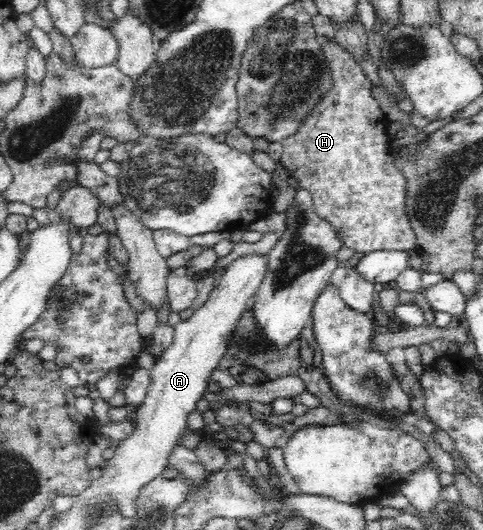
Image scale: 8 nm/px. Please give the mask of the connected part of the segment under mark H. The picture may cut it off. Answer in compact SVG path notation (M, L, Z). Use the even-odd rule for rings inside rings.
M320 37L317 40L322 46L322 61L326 61L322 81L330 73L330 89L326 89L324 97L314 101L315 109L310 109L310 116L302 117L298 131L281 141L283 153L280 163L289 177L294 177L302 188L312 194L318 216L336 228L344 247L365 254L378 250L416 249L416 235L406 217L406 176L398 171L394 156L390 154L393 149L392 139L387 133L388 120L374 99L374 83L364 73L356 57L336 40Z

